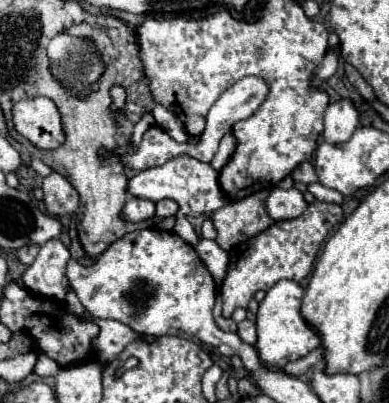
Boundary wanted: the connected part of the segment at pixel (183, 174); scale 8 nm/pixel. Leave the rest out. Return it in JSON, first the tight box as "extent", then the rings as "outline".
{"extent":[128,155,228,217],"outline":[[[178,155],[162,167],[152,167],[152,169],[144,169],[144,171],[136,173],[128,183],[128,191],[136,197],[144,197],[150,201],[174,199],[180,205],[178,213],[184,217],[212,215],[216,209],[220,209],[228,203],[228,199],[224,197],[220,183],[218,183],[218,171],[214,171],[210,167],[210,163],[202,163],[190,155]]]}

